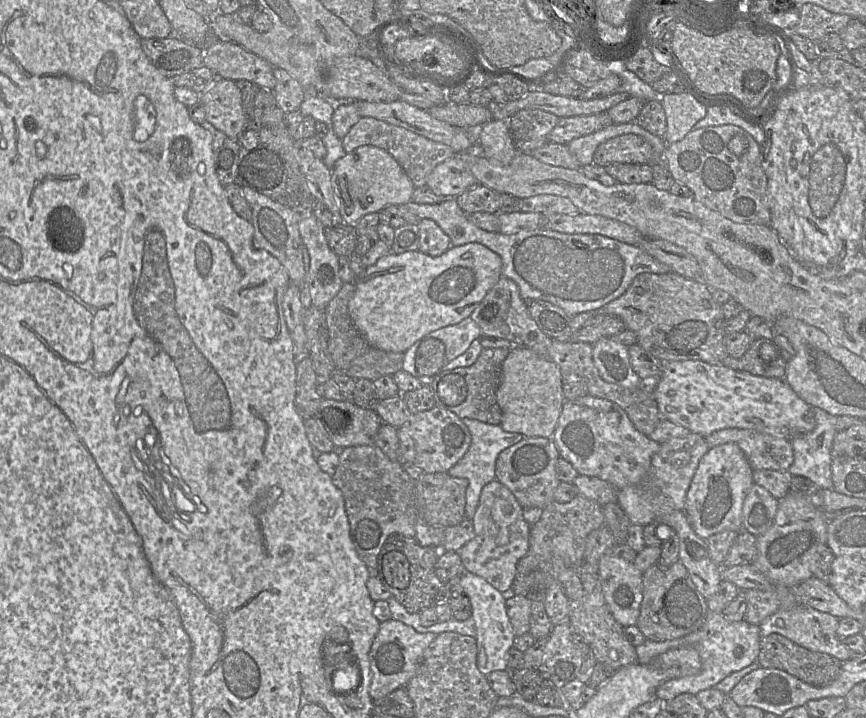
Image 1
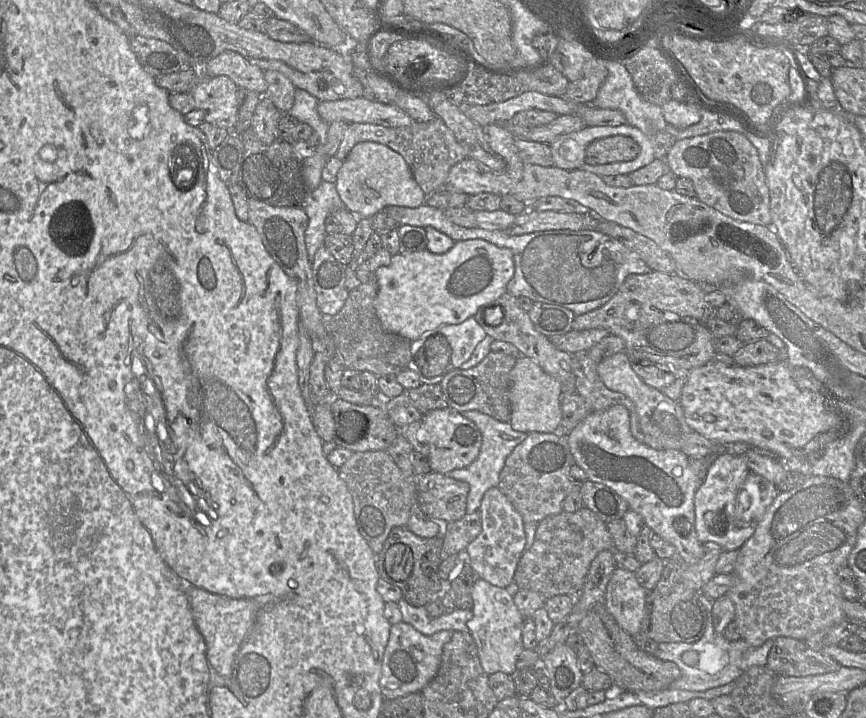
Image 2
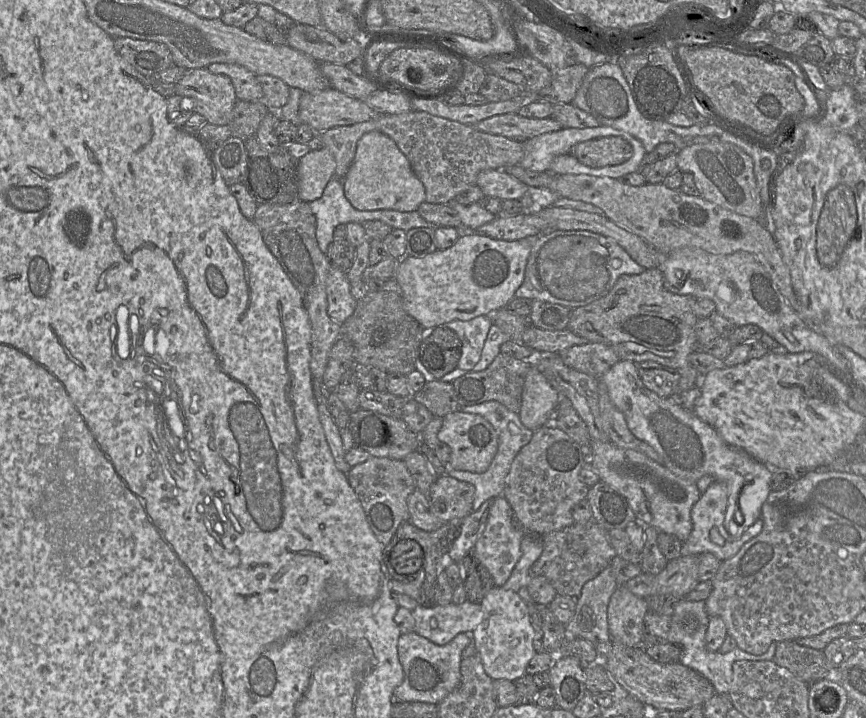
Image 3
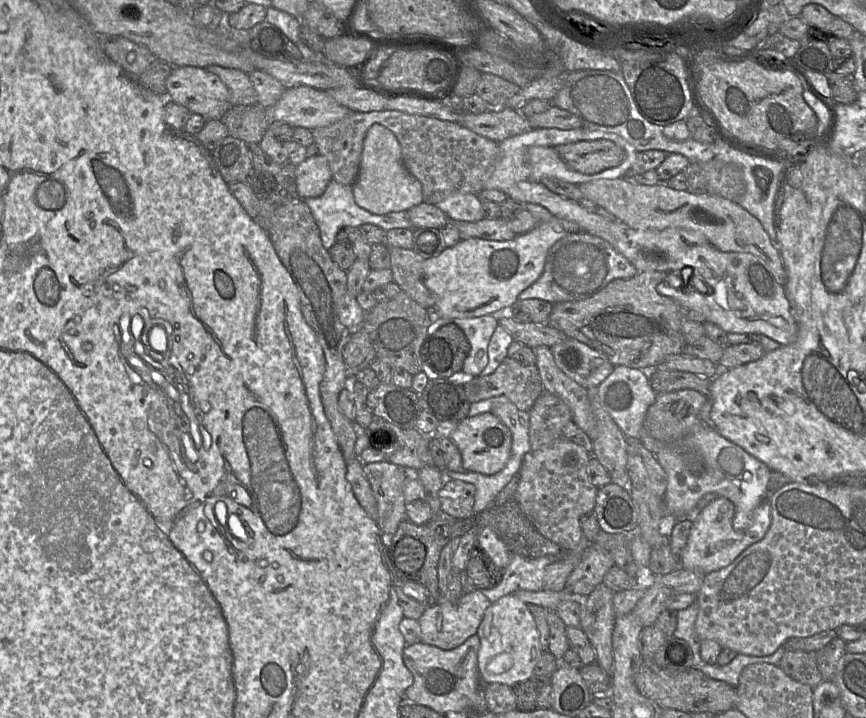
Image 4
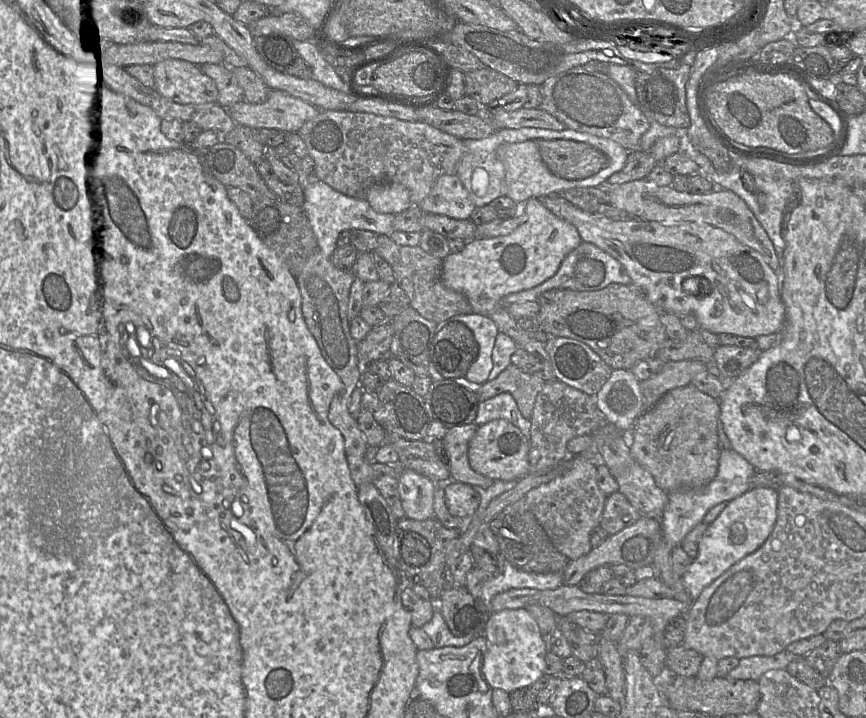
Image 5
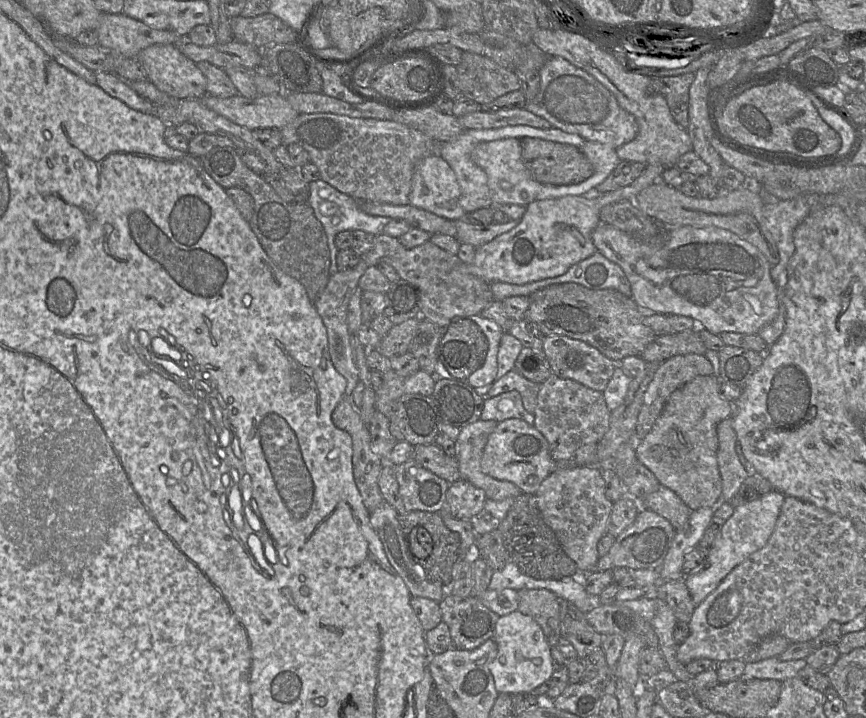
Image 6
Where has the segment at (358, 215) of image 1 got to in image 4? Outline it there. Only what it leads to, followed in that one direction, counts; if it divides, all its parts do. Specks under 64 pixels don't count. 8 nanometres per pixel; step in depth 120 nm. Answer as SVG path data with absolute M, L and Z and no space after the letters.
M380 124L372 125L366 133L359 173L352 185L352 192L358 206L376 215L407 212L423 202L422 184L405 168L397 138Z

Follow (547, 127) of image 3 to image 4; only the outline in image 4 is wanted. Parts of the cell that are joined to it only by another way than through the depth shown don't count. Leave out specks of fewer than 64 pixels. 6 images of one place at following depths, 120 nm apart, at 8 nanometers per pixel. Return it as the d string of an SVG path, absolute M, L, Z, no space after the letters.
M511 108L499 112L464 113L462 120L456 123L495 142L532 130L528 119L520 111Z

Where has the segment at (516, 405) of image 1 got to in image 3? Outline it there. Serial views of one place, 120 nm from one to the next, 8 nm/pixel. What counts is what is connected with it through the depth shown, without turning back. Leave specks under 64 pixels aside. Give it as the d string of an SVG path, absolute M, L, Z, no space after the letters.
M532 366L526 377L522 393L519 418L522 424L534 431L552 423L561 396L545 375Z

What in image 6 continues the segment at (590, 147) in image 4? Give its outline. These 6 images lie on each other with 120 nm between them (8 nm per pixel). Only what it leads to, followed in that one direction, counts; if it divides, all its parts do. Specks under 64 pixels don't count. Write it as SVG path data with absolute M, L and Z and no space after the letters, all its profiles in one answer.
M520 138L522 159L531 177L546 185L577 185L590 178L594 167L577 147L540 138Z

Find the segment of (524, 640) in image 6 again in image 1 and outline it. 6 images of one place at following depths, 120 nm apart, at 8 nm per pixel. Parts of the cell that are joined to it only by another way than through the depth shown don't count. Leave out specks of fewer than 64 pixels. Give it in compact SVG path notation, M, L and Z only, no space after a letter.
M465 571L461 586L472 606L472 617L476 627L477 667L483 675L497 670L506 670L508 651L513 647L515 634L506 611L506 599L484 578Z

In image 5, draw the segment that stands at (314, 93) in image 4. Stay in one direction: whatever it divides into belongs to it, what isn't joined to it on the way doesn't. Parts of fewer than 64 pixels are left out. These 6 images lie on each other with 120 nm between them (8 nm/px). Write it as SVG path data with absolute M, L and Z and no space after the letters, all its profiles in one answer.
M271 90L264 103L255 104L242 100L227 110L237 124L248 126L252 129L278 129L286 134L298 133L307 121L316 117L320 112L314 105L281 90Z

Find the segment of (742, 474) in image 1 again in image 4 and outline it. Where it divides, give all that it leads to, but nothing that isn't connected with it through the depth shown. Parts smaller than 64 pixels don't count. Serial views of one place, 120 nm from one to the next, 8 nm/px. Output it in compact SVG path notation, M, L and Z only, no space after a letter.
M725 497L710 502L693 522L687 545L680 557L680 567L700 570L704 574L728 566L745 549L763 539L771 524L771 505L764 499L754 510L750 525L741 531L733 528L734 504Z

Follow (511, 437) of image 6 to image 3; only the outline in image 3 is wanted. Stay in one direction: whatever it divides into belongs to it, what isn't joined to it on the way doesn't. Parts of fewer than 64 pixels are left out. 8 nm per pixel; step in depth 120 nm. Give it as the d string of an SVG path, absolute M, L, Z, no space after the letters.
M459 411L447 414L443 417L438 438L451 450L449 462L445 464L447 471L483 473L489 468L498 448L498 435L494 427L484 417L477 414Z

